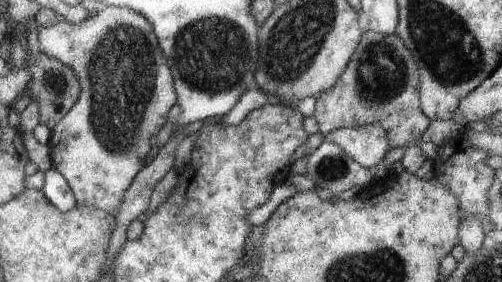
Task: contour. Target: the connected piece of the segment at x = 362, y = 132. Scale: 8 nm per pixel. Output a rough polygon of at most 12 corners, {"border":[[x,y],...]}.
{"border":[[382,125],[338,129],[326,138],[375,170],[392,149]]}

